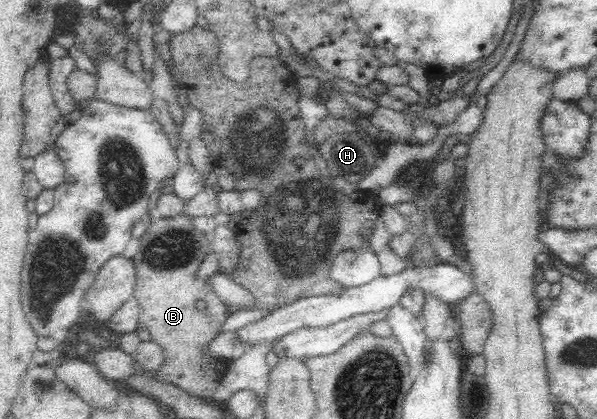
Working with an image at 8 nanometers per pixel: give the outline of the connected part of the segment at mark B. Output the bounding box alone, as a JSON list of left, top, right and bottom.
[133,214,233,400]

